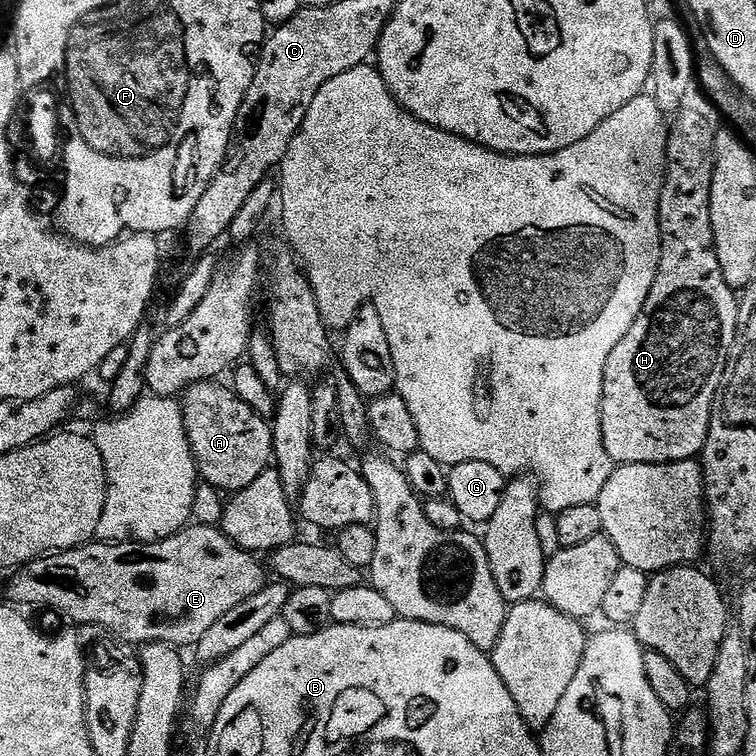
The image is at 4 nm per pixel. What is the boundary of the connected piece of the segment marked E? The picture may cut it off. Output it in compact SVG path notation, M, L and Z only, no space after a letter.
M189 526L164 540L153 540L151 542L89 542L78 548L70 548L66 552L57 552L41 556L39 560L31 560L31 562L15 569L9 575L12 577L8 580L9 598L7 597L7 599L16 606L24 606L20 604L41 604L44 608L53 608L54 611L61 612L66 619L73 620L76 624L93 624L96 628L105 628L108 631L105 633L133 646L153 644L154 642L162 642L173 646L185 646L184 644L195 646L202 638L202 634L206 634L206 630L210 630L210 626L214 626L214 622L218 622L218 618L222 618L222 614L227 614L233 606L238 606L238 602L250 598L250 594L258 594L258 590L264 588L266 568L265 565L263 568L256 560L259 559L253 553L237 546L230 537L224 535L219 527Z

